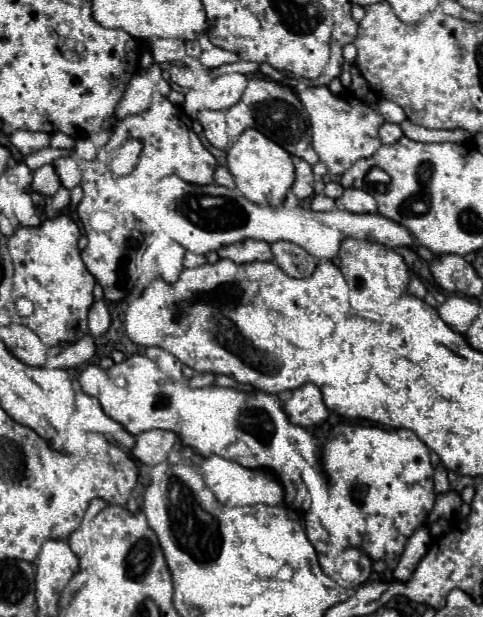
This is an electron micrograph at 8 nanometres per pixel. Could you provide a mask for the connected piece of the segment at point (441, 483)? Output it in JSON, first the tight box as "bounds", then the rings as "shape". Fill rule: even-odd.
{"bounds":[434,470,450,494],"shape":[[[436,470],[436,474],[434,474],[434,492],[436,494],[450,492],[450,484],[448,484],[448,478],[446,478],[446,470]]]}

